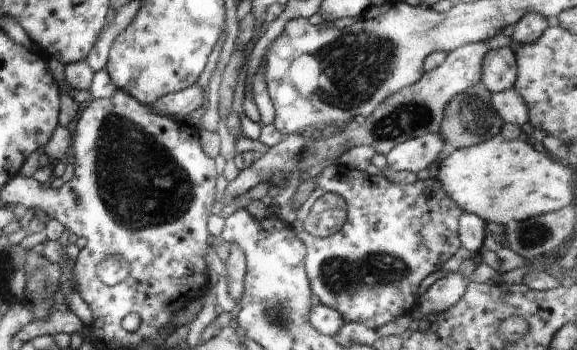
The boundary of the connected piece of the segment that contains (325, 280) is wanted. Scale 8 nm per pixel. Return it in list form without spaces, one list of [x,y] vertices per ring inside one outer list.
[[[339,163],[329,164],[316,176],[314,180],[315,188],[311,191],[311,194],[305,199],[305,202],[297,209],[297,219],[302,221],[308,215],[313,203],[323,194],[335,193],[341,196],[343,200],[348,204],[348,217],[345,225],[341,227],[339,232],[328,237],[313,237],[308,236],[305,230],[300,231],[296,235],[304,242],[306,246],[306,257],[304,260],[306,266],[306,273],[310,280],[310,287],[312,293],[319,298],[322,305],[328,306],[333,310],[336,310],[344,320],[345,323],[361,323],[367,326],[367,328],[378,329],[387,324],[388,322],[395,321],[398,318],[410,314],[415,309],[416,302],[419,292],[419,284],[424,278],[427,278],[429,274],[442,268],[443,263],[447,262],[459,249],[463,246],[460,243],[459,233],[458,233],[458,220],[464,210],[461,210],[457,203],[443,190],[441,183],[433,178],[431,175],[421,175],[419,180],[411,184],[397,184],[385,178],[385,175],[380,174],[377,176],[371,176],[367,171],[359,171],[357,169],[351,169],[345,165]]]

